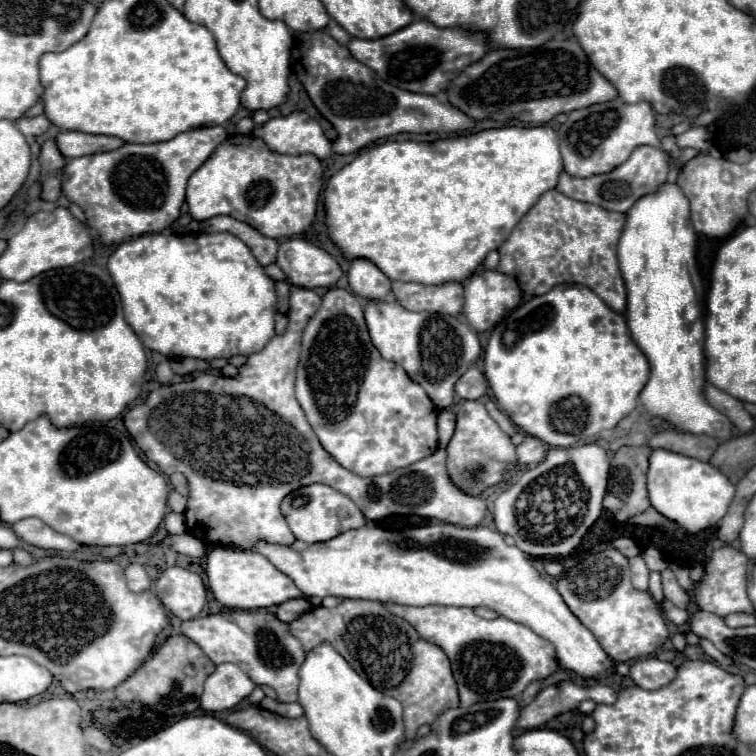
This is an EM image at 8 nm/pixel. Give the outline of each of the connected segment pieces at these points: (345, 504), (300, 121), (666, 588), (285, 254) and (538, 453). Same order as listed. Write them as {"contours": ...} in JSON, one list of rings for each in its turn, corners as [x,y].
{"contours":[[[[311,484],[311,486],[303,486],[291,492],[289,496],[283,498],[281,512],[291,532],[295,534],[295,538],[301,542],[309,542],[309,544],[331,540],[351,528],[361,528],[367,522],[361,510],[353,504],[353,500],[349,500],[345,494],[333,490],[327,484]]],[[[291,112],[289,116],[271,118],[267,124],[253,130],[267,146],[279,154],[315,154],[325,160],[333,154],[331,142],[325,138],[323,128],[307,112]]],[[[669,568],[661,572],[661,582],[663,582],[663,594],[665,594],[665,598],[669,598],[679,608],[687,608],[689,606],[691,594],[679,586],[675,574]]],[[[303,238],[281,242],[277,264],[289,276],[289,282],[301,288],[331,288],[343,274],[331,254]]],[[[525,436],[525,440],[517,446],[517,462],[523,466],[541,462],[545,454],[547,454],[547,446],[535,436]]]]}

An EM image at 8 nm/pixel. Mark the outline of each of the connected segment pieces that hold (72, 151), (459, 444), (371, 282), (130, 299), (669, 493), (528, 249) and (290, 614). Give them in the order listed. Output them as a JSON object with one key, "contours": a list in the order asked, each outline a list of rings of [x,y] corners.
{"contours":[[[[61,132],[57,138],[57,146],[63,156],[75,158],[85,154],[97,154],[97,152],[109,152],[121,148],[125,142],[115,136],[103,136],[103,134],[85,134],[85,132]]],[[[461,402],[457,408],[457,430],[447,446],[447,470],[451,480],[467,494],[479,496],[485,488],[497,484],[503,480],[503,474],[515,468],[515,446],[511,442],[511,438],[497,426],[497,422],[487,414],[485,406],[481,402]]],[[[367,258],[351,260],[347,278],[351,290],[367,300],[385,300],[391,292],[391,280]]],[[[229,232],[215,234],[145,234],[121,242],[109,256],[107,270],[121,296],[125,322],[139,340],[167,358],[231,358],[265,348],[275,336],[275,280],[265,274],[249,246]]],[[[655,448],[649,456],[647,490],[651,506],[691,534],[715,526],[725,516],[735,494],[735,486],[729,482],[729,478],[709,462],[681,456],[663,448]]],[[[547,190],[499,248],[501,260],[497,270],[515,276],[527,296],[539,296],[557,284],[575,282],[593,288],[603,296],[609,308],[623,312],[627,292],[615,254],[623,224],[625,214],[621,212],[609,212],[601,206],[567,198],[557,190]]],[[[307,598],[287,600],[277,606],[277,618],[281,622],[293,622],[293,620],[297,620],[297,616],[303,616],[307,610],[311,610],[311,604]]]]}

